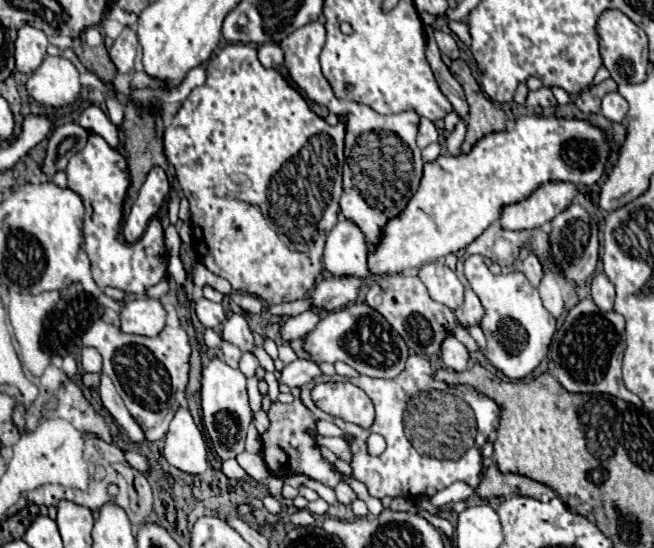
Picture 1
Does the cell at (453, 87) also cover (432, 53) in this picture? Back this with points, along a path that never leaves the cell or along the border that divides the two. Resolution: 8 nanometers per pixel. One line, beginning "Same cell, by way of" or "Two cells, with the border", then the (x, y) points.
Same cell, by way of (441, 70)

